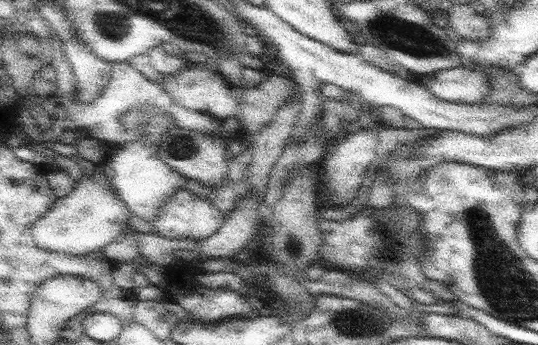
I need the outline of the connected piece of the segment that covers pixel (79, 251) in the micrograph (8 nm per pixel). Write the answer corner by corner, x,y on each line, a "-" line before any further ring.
100,166
94,170
93,177
84,173
83,178
74,186
74,190
64,198
57,198
52,208
42,218
39,218
38,222
34,223
32,234
40,248
69,255
85,255
104,249
110,242
124,234
125,226
129,224
130,211
117,193
115,186
104,177
105,172
105,168

